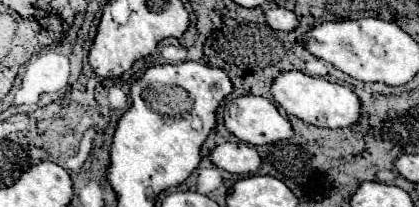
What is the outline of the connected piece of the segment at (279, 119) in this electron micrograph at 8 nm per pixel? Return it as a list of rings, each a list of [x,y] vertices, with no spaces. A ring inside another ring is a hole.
[[[244,95],[226,103],[224,125],[240,141],[268,145],[292,135],[292,125],[264,97]]]

